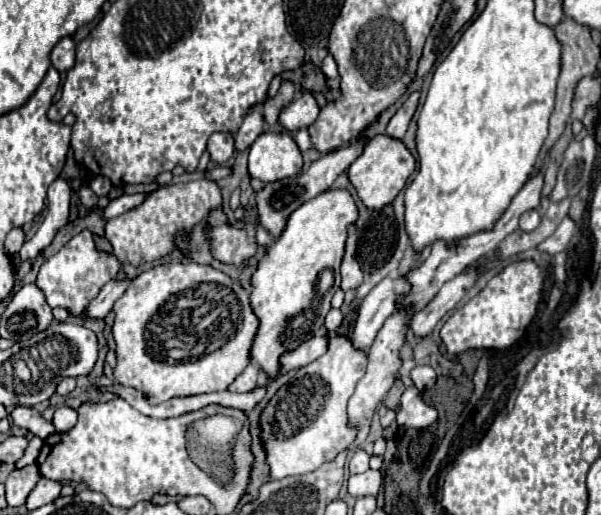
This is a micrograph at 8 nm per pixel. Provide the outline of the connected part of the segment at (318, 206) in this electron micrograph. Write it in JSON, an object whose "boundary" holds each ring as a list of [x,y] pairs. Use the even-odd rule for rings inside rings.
{"boundary":[[[325,190],[315,198],[301,204],[287,220],[287,226],[277,242],[273,242],[261,258],[251,284],[251,306],[259,318],[257,338],[253,342],[251,360],[257,362],[267,376],[275,376],[279,370],[279,356],[285,350],[297,348],[301,342],[315,336],[323,326],[329,302],[339,288],[339,266],[345,254],[347,228],[359,218],[357,204],[349,190]],[[331,268],[335,282],[327,292],[319,292],[319,274]]]}

